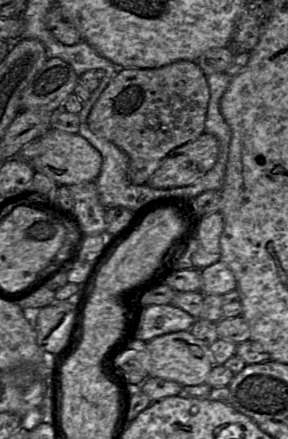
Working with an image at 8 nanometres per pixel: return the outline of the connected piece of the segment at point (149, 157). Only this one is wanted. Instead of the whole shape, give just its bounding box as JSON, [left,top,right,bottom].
[88,60,210,185]

